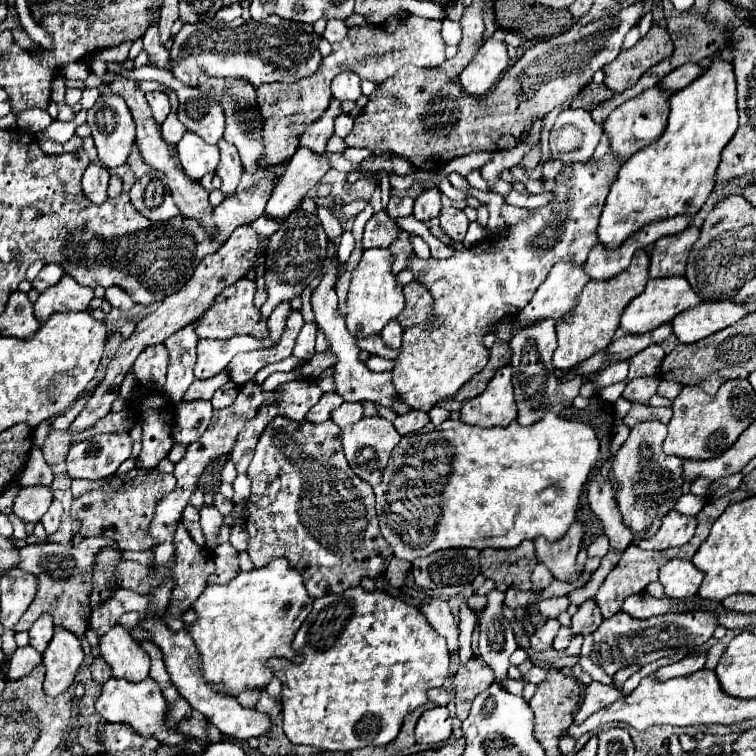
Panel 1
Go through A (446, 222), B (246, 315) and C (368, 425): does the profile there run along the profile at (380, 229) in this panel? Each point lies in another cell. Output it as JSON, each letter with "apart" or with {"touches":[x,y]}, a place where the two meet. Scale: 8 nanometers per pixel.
{"A":"apart","B":"apart","C":"apart"}

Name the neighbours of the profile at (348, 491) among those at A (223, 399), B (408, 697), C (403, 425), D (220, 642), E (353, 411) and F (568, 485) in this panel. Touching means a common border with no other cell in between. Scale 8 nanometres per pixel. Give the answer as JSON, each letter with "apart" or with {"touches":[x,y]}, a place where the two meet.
{"A":"apart","B":{"touches":[336,593]},"C":"apart","D":{"touches":[294,569]},"E":{"touches":[335,423]},"F":{"touches":[378,523]}}

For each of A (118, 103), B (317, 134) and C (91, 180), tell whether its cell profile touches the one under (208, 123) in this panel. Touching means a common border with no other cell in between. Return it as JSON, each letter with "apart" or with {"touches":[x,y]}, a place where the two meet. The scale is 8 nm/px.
{"A":"apart","B":"apart","C":"apart"}

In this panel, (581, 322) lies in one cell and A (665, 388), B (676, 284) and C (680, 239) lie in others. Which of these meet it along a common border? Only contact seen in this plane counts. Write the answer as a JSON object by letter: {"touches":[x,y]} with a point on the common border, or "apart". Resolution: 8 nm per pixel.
{"A":"apart","B":{"touches":[630,300]},"C":{"touches":[648,267]}}

